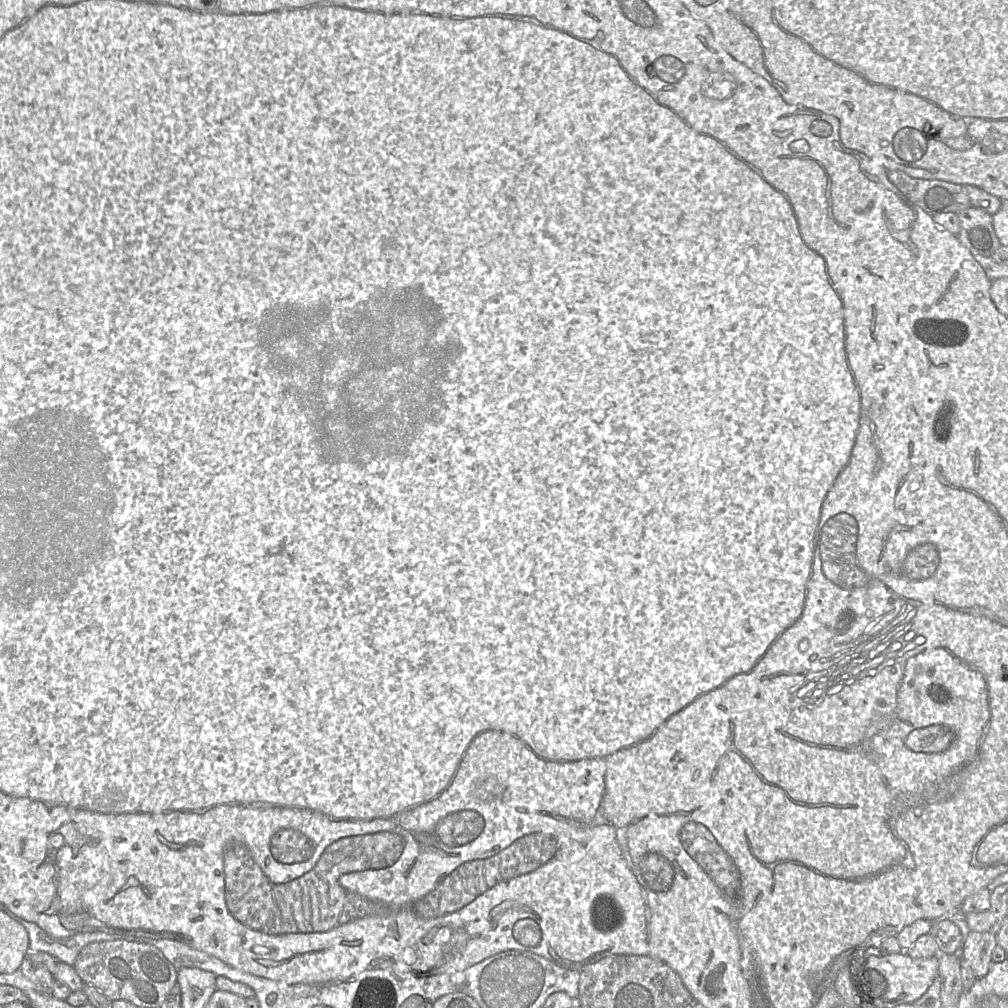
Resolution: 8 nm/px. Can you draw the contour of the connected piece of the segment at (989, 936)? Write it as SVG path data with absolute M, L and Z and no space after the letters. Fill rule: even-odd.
M971 930L964 939L962 959L970 964L977 978L987 975L996 945L996 936L989 932Z

